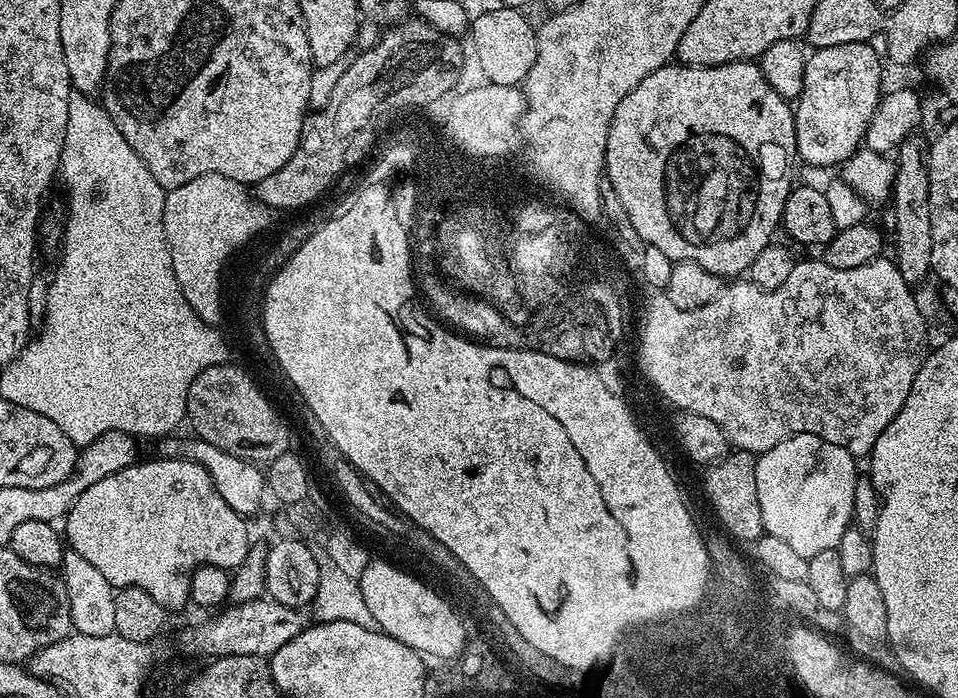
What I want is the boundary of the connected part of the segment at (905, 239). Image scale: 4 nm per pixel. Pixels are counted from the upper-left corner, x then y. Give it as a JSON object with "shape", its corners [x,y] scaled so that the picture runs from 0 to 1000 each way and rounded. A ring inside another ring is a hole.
{"shape":[[[953,192],[941,203],[933,223],[935,254],[931,262],[929,292],[931,298],[931,327],[935,331],[935,367],[933,377],[942,398],[950,410],[959,410],[970,400],[973,390],[973,354],[975,341],[971,335],[971,238],[969,236],[970,202],[960,192]]]}

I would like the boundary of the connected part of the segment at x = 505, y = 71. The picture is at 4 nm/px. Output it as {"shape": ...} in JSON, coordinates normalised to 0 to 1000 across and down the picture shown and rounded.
{"shape":[[[523,9],[492,27],[491,53],[495,63],[497,86],[504,109],[518,122],[544,122],[550,109],[561,74],[561,42],[551,32],[544,13]]]}

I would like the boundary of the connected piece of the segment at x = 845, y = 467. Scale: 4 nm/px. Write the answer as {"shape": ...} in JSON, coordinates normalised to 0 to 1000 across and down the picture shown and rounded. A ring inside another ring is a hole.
{"shape":[[[840,619],[792,649],[789,689],[799,764],[816,771],[832,794],[842,798],[873,787],[875,777],[879,777],[879,765],[890,749],[894,665],[895,655],[879,639]]]}

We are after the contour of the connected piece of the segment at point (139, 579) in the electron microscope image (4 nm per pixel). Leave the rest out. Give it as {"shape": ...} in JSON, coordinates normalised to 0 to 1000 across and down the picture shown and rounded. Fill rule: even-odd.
{"shape":[[[158,658],[152,660],[151,665],[149,662],[138,665],[134,670],[123,673],[117,682],[98,691],[98,696],[94,696],[94,702],[90,702],[84,709],[82,716],[76,722],[69,741],[69,752],[71,751],[69,779],[74,789],[86,794],[86,799],[90,799],[90,805],[94,805],[94,811],[102,811],[106,828],[111,828],[111,834],[115,834],[118,844],[143,842],[144,845],[152,845],[152,851],[157,851],[157,857],[161,857],[161,862],[165,862],[165,868],[169,868],[173,874],[180,874],[180,871],[190,870],[192,864],[194,867],[197,864],[198,834],[206,814],[212,814],[215,808],[235,817],[243,817],[249,812],[254,801],[257,799],[261,781],[261,772],[259,772],[260,746],[244,731],[240,731],[240,725],[236,725],[236,713],[232,713],[232,708],[223,696],[219,679],[204,659]]]}

